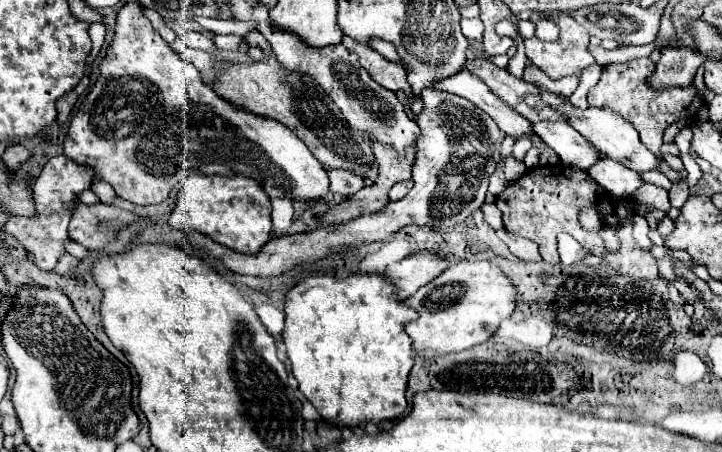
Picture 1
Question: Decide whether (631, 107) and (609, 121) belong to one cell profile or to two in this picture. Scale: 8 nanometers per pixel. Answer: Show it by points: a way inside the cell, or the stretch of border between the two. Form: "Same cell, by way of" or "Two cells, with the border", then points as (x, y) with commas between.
Two cells, with the border (590, 107), (609, 108), (621, 114), (638, 131), (640, 142), (643, 142), (645, 146)

